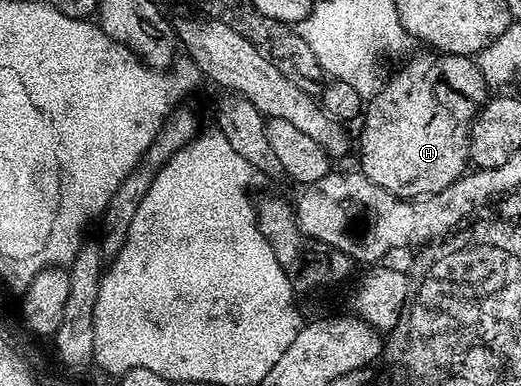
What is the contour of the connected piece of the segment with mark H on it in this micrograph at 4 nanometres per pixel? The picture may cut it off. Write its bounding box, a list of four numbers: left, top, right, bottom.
[356,51,488,198]

